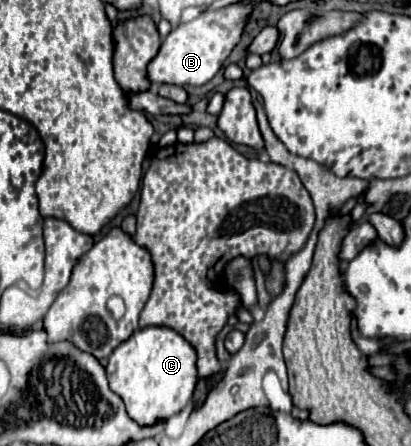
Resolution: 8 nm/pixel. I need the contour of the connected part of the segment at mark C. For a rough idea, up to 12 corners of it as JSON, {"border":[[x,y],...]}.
{"border":[[136,329],[110,355],[110,389],[140,425],[190,401],[196,349]]}

